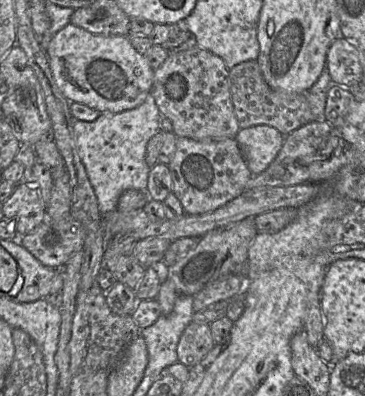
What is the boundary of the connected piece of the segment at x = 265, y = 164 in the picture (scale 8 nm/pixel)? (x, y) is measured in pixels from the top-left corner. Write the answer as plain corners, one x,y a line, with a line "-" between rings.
269,125
240,129
236,141
246,164
254,175
265,171
280,152
285,136

